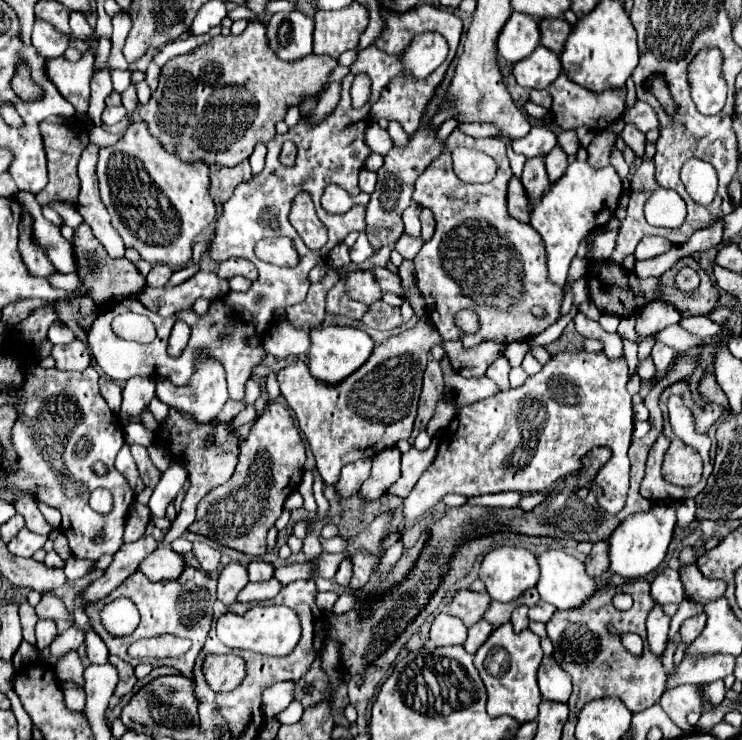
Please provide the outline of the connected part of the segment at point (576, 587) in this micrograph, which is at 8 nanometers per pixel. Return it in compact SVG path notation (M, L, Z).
M544 551L536 557L540 567L540 581L536 585L540 599L556 609L580 607L582 601L594 593L594 581L588 579L584 563L564 551Z

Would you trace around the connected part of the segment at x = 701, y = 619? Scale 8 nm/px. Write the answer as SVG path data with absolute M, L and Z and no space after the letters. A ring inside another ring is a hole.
M704 613L686 619L686 621L680 625L680 637L682 637L682 641L684 641L686 645L692 643L692 641L702 633L704 623L706 623L706 615L704 615Z

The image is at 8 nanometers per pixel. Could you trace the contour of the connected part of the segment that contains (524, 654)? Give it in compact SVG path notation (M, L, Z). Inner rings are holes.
M504 623L496 627L494 633L489 636L485 643L478 649L474 656L474 665L479 670L480 677L488 691L488 715L500 717L510 715L518 723L532 721L538 715L538 703L542 701L536 673L542 661L542 649L540 649L540 637L532 633L530 629L524 629L520 633L514 633L512 623ZM495 647L507 650L510 655L510 665L506 669L486 669L484 660L488 653Z

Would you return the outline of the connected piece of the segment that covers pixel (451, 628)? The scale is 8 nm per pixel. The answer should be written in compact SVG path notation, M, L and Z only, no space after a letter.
M448 613L436 615L430 627L430 641L436 645L462 645L466 639L466 625Z

